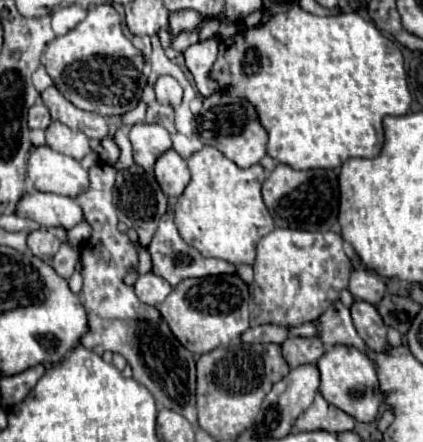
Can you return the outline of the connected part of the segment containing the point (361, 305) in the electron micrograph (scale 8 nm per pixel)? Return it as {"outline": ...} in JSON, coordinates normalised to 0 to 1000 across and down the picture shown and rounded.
{"outline":[[[837,681],[827,695],[837,740],[846,758],[884,790],[884,794],[908,794],[917,790],[913,771],[913,735],[903,731],[903,717],[894,713],[889,695],[865,686],[865,681]]]}

